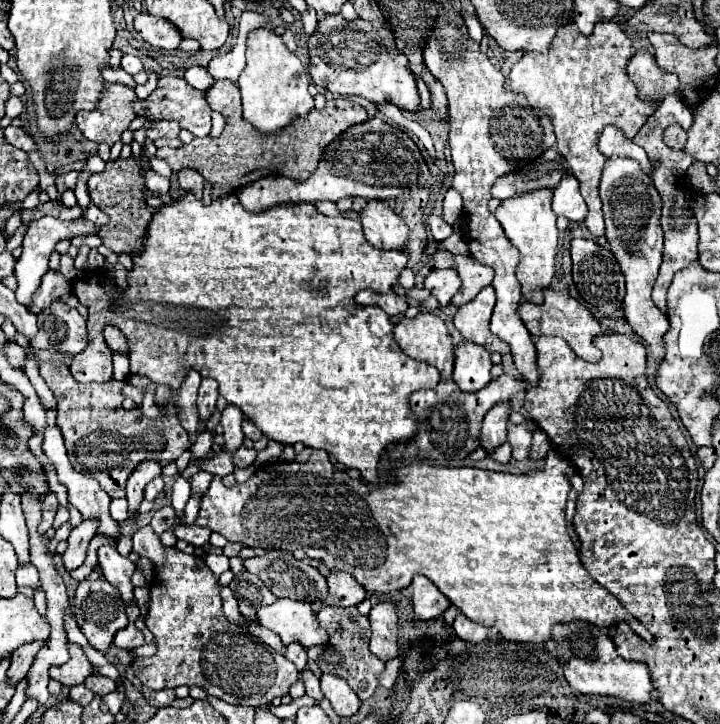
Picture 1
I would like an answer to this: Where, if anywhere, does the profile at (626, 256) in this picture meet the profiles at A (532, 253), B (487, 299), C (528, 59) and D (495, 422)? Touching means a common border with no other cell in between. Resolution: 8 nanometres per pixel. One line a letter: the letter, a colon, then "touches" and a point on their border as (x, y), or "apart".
A: apart
B: apart
C: touches (600, 197)
D: apart

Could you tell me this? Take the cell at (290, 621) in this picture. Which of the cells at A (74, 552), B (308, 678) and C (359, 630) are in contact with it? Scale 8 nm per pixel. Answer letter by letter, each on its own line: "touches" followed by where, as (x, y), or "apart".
A: apart
B: apart
C: touches (325, 631)

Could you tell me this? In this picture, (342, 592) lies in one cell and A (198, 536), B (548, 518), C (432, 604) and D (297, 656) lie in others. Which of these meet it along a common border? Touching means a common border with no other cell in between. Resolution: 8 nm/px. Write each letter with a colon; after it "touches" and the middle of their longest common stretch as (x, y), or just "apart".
A: apart
B: touches (354, 578)
C: apart
D: apart

